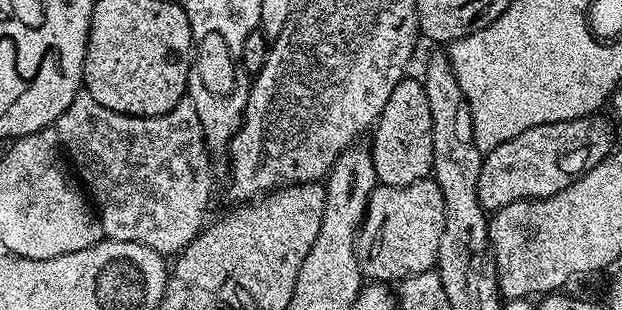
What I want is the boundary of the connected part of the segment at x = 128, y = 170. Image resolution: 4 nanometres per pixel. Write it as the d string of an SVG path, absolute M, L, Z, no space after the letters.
M82 89L71 101L71 105L67 105L67 109L63 109L63 113L55 124L55 130L72 170L75 175L75 170L77 170L78 177L85 182L84 190L96 210L97 218L101 220L104 238L115 241L135 241L139 245L147 245L151 249L155 249L163 256L173 257L182 251L192 239L201 234L207 223L205 210L209 207L209 194L213 191L213 167L209 164L211 152L205 143L205 134L203 125L199 121L199 113L195 113L195 105L188 97L180 99L171 110L162 115L120 115L107 109L107 105L99 105L99 101L95 101L95 97L91 97L89 91Z

